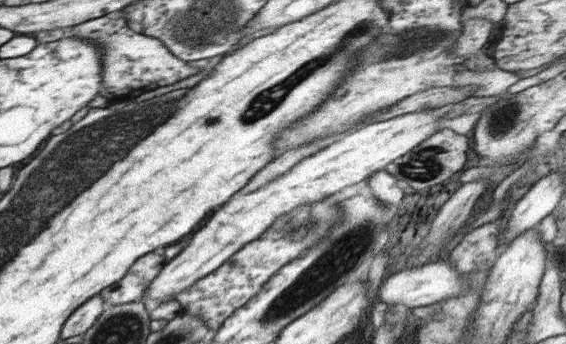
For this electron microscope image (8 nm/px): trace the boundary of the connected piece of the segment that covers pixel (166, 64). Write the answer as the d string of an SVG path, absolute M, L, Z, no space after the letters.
M107 16L90 19L82 23L82 25L72 26L72 35L82 37L82 39L90 39L94 43L98 43L104 49L104 75L102 75L102 83L106 85L106 97L114 99L114 97L138 97L140 93L156 89L154 85L172 85L174 81L182 81L186 83L186 79L190 75L198 75L200 71L190 66L188 62L184 62L174 56L159 39L152 39L140 33L134 33L132 29L128 29L126 19L124 17L110 19Z

